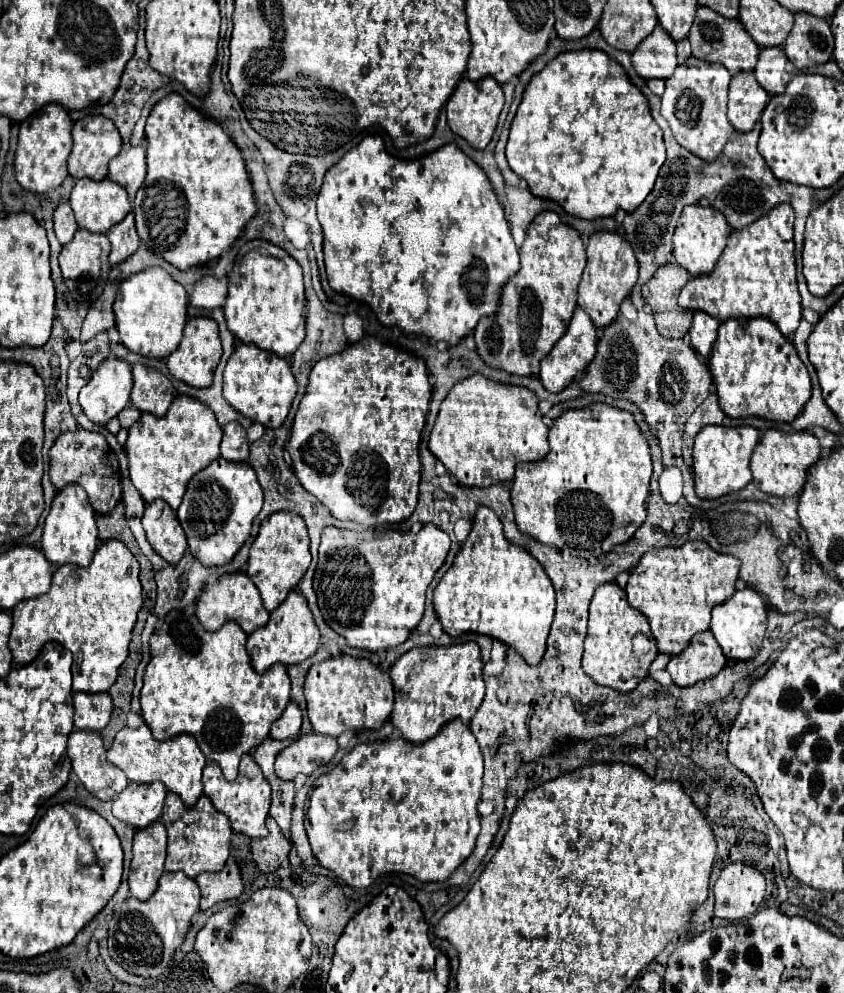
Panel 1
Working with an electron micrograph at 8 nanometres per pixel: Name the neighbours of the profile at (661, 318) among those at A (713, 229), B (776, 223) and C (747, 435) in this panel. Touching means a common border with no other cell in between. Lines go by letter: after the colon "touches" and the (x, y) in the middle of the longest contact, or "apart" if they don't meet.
A: touches (683, 267)
B: touches (678, 297)
C: apart

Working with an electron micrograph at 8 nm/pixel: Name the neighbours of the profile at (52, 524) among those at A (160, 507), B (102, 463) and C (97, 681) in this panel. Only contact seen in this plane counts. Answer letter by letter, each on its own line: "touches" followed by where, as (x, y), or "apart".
A: apart
B: touches (85, 491)
C: touches (80, 565)

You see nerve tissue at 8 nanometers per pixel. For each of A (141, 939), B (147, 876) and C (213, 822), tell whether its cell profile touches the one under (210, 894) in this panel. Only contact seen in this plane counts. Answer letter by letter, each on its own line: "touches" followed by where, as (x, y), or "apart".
A: touches (199, 893)
B: apart
C: touches (214, 871)

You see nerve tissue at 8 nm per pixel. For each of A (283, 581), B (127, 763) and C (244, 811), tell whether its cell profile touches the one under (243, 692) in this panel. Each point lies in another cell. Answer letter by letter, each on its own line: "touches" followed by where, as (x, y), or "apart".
A: apart
B: touches (178, 735)
C: touches (223, 772)

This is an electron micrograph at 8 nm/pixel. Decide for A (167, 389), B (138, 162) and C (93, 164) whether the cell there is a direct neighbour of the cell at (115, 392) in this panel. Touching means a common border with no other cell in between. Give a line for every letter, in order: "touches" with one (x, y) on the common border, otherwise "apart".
A: touches (132, 384)
B: apart
C: apart

